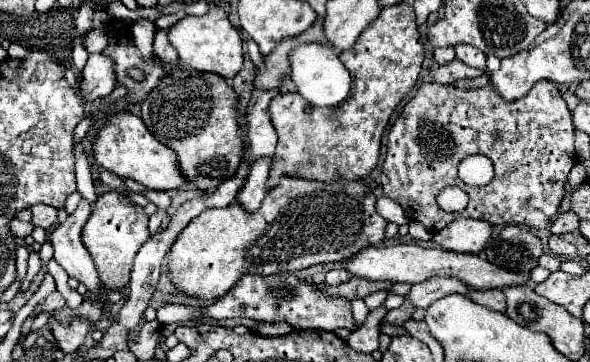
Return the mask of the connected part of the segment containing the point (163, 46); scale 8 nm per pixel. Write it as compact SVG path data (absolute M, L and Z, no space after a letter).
M169 28L157 30L155 40L153 40L153 52L155 52L155 56L159 56L165 64L177 64L177 52L175 52L175 48L173 48L171 42L169 42L167 32L169 32Z

